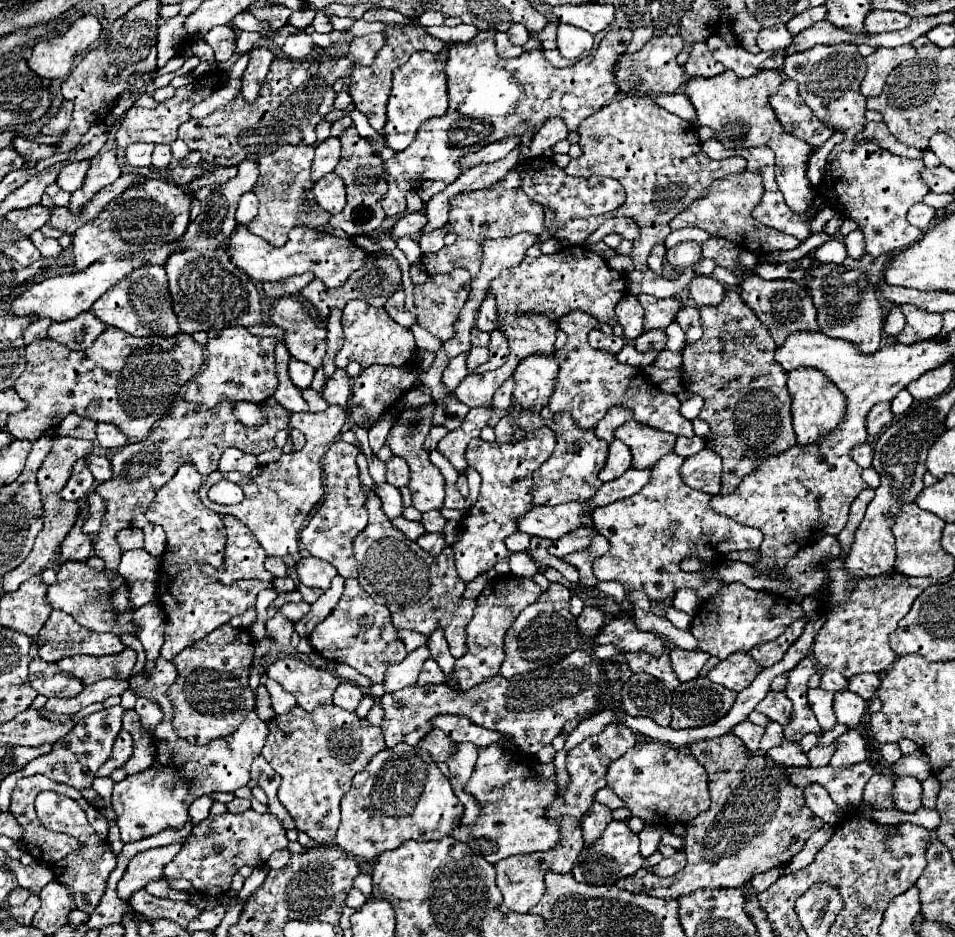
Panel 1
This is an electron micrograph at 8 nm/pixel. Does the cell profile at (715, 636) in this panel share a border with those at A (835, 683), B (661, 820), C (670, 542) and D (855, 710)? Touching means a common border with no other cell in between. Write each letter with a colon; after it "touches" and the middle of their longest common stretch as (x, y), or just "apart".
A: apart
B: apart
C: touches (716, 596)
D: apart

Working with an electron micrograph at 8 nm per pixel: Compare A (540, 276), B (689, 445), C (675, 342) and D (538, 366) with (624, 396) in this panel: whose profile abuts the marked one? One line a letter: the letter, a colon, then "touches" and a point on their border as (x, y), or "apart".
A: touches (581, 311)
B: touches (685, 436)
C: apart
D: touches (555, 379)

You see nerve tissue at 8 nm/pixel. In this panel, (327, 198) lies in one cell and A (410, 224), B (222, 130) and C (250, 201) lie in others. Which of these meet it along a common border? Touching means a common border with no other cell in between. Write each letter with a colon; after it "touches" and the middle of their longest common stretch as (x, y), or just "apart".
A: apart
B: apart
C: apart

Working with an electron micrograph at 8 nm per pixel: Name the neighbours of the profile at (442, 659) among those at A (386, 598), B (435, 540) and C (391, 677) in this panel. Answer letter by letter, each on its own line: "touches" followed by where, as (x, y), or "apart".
A: touches (445, 639)
B: apart
C: touches (429, 650)

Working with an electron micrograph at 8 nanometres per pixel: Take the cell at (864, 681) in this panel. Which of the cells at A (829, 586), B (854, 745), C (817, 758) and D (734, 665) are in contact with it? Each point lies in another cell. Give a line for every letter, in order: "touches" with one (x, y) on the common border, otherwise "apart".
A: touches (866, 671)
B: apart
C: apart
D: apart

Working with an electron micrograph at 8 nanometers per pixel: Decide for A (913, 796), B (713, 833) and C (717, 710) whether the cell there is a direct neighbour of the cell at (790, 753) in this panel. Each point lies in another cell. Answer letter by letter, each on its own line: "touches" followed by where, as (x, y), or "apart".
A: apart
B: touches (772, 758)
C: apart

